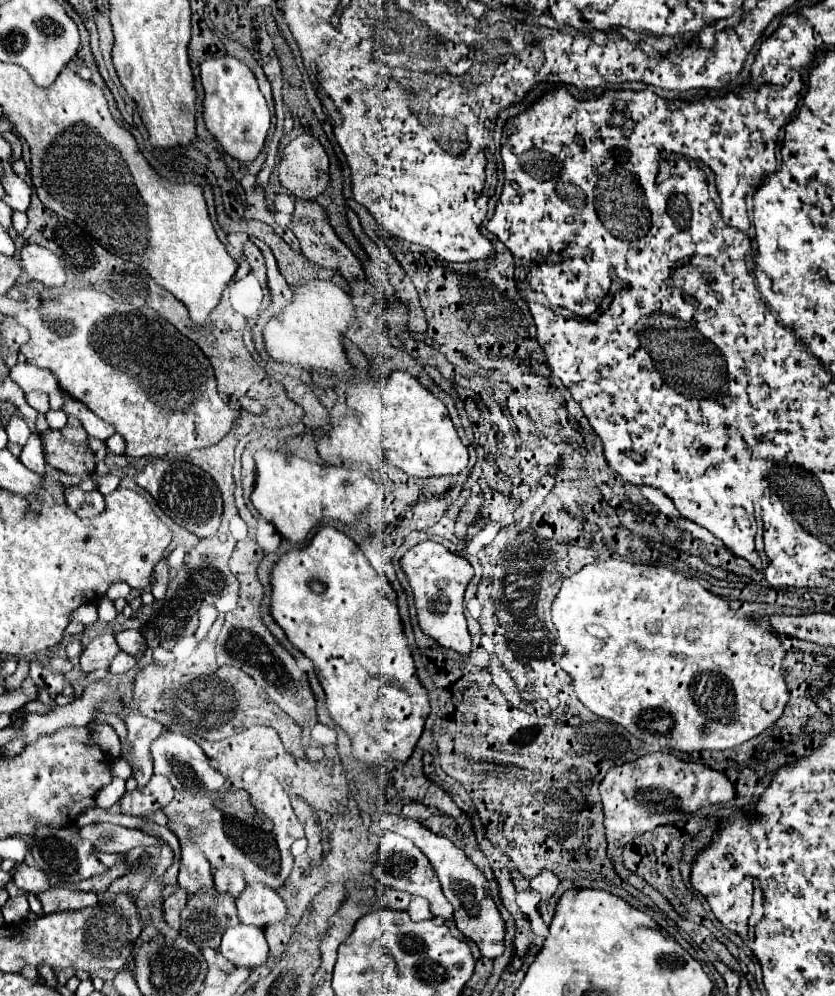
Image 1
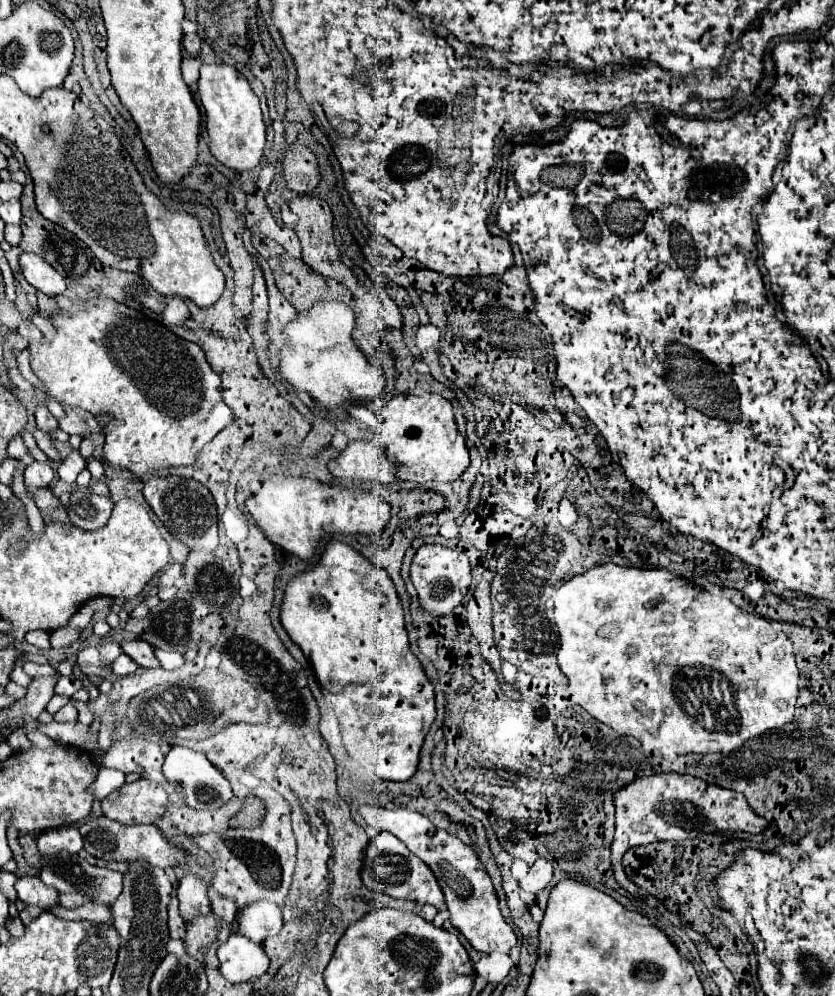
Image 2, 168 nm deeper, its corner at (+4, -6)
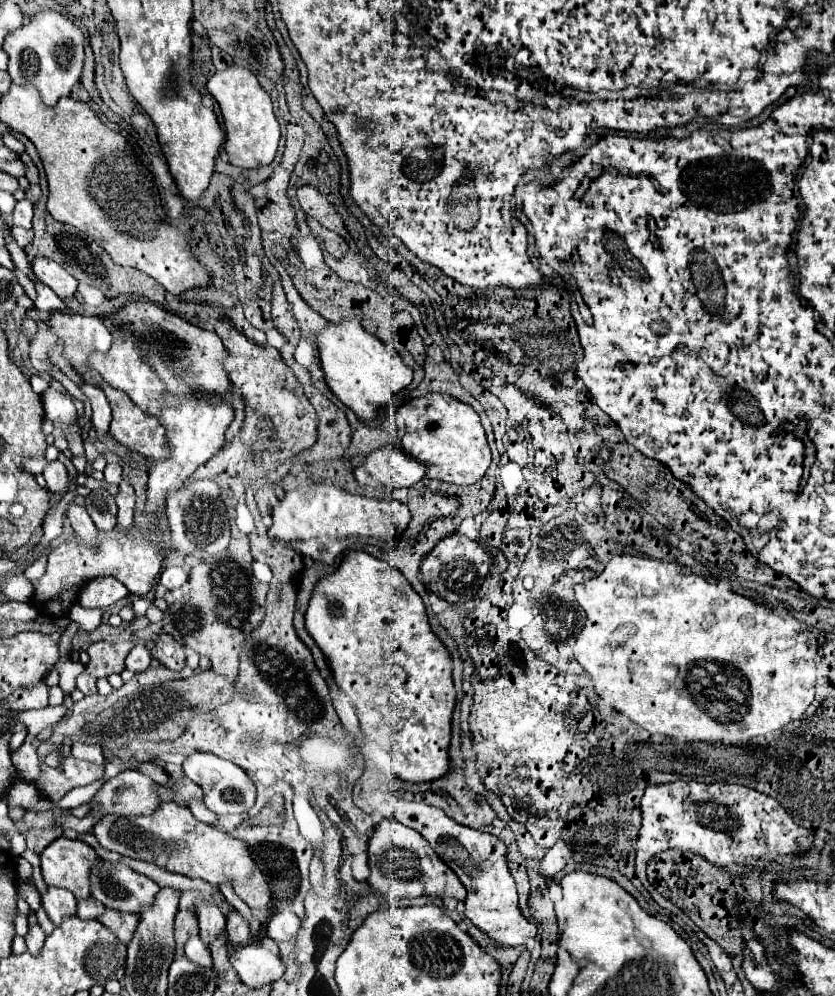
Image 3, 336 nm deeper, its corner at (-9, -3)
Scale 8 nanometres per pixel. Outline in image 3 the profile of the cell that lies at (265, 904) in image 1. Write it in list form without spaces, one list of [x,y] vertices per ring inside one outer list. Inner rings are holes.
[[[281,909],[269,917],[265,925],[265,933],[273,941],[289,941],[293,935],[297,935],[299,925],[301,925],[301,919],[293,911]]]

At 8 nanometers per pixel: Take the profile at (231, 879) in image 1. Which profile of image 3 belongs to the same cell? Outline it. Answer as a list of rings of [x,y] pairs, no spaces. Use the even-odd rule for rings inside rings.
[[[235,909],[229,911],[227,915],[227,939],[233,943],[233,945],[239,945],[239,943],[247,943],[251,939],[251,933],[249,933],[249,921]]]

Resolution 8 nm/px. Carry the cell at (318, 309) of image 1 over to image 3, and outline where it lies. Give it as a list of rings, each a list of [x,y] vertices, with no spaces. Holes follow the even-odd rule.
[[[355,315],[345,317],[339,323],[329,323],[317,335],[317,349],[327,387],[361,421],[373,419],[377,409],[387,405],[391,395],[407,387],[413,379],[413,371],[403,365],[401,357],[381,339],[369,335]]]

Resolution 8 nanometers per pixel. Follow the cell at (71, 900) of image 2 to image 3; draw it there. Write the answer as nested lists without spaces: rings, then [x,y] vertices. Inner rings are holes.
[[[93,897],[81,899],[81,901],[77,903],[77,917],[79,917],[79,919],[97,919],[103,911],[105,911],[103,903],[99,903],[99,901],[93,899]]]

